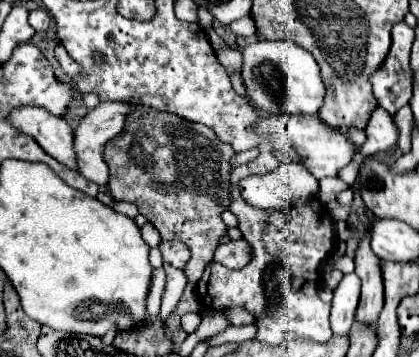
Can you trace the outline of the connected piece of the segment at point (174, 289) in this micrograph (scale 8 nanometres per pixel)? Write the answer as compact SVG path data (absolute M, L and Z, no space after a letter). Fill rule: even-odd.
M164 265L164 271L166 271L166 289L164 289L164 297L162 297L162 311L160 311L160 317L162 321L166 323L166 318L170 315L170 311L176 309L180 297L182 297L182 291L188 283L186 275L182 269L176 269L172 265Z

